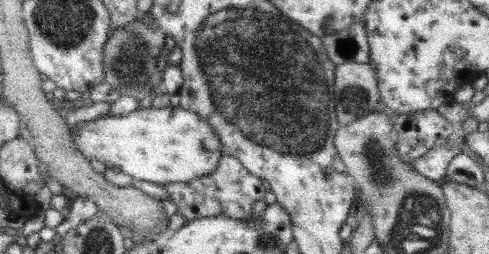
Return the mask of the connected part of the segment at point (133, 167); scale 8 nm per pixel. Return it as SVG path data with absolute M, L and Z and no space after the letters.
M167 106L165 108L142 108L131 114L113 116L108 114L97 120L83 121L74 135L75 143L79 151L91 161L101 161L107 168L115 168L137 179L152 181L161 185L175 182L190 182L195 178L213 174L213 171L221 164L223 158L223 139L217 135L217 131L211 123L203 119L199 113L179 106Z

